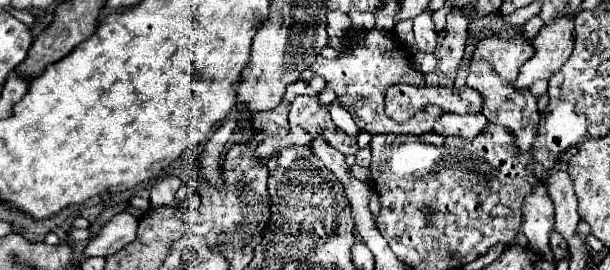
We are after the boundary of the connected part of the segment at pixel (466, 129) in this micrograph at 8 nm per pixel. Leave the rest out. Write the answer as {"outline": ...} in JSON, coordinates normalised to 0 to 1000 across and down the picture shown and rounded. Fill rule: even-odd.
{"outline":[[[728,415],[721,430],[721,444],[715,444],[711,489],[725,496],[725,504],[754,504],[754,511],[774,519],[784,496],[790,496],[797,467],[800,467],[800,444],[787,415],[784,422],[734,422],[734,415]]]}

